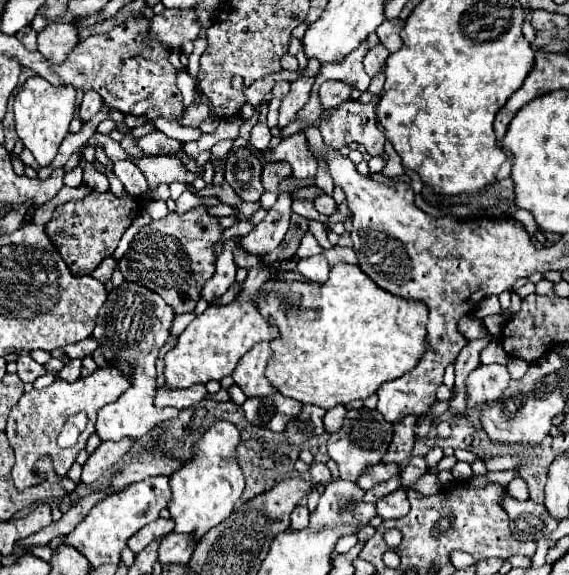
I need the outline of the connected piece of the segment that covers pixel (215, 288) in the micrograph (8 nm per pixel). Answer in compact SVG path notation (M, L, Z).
M236 236L224 242L222 254L218 256L218 264L216 264L216 274L202 288L202 298L208 304L218 300L230 288L230 284L234 282L234 276L236 276L236 270L238 270L238 266L234 264L234 256L232 256L234 244L236 244Z

